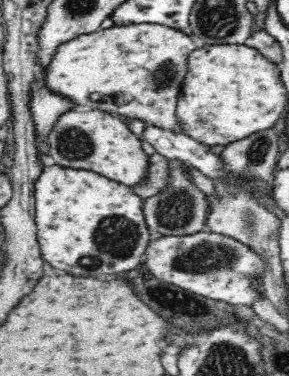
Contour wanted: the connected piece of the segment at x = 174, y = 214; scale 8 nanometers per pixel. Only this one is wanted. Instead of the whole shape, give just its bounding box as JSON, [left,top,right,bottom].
[145,161,206,236]

